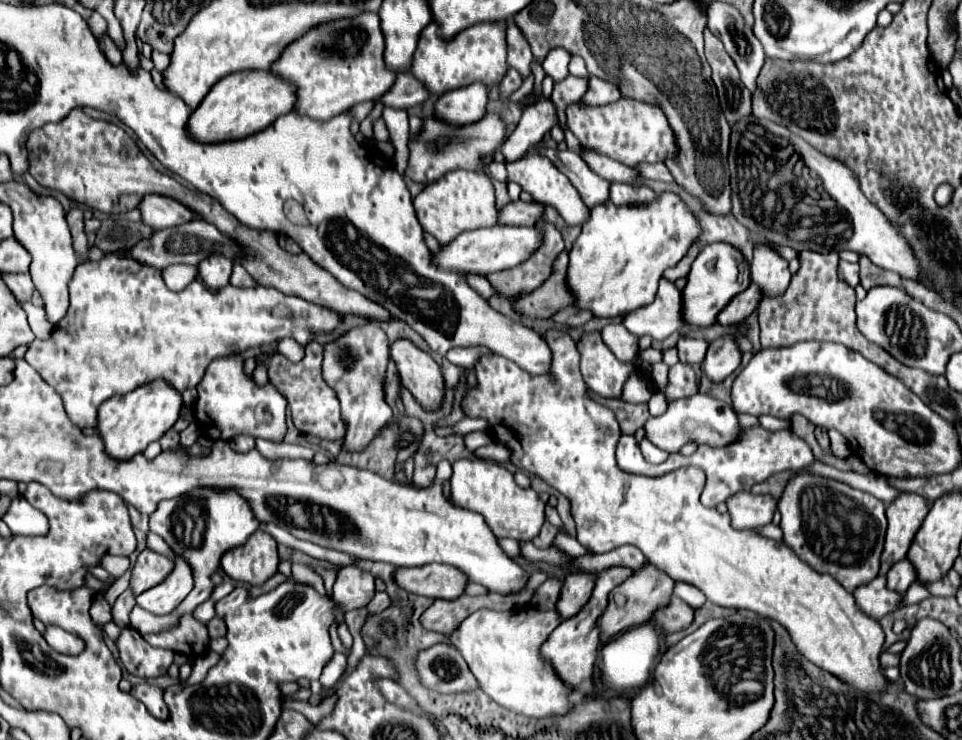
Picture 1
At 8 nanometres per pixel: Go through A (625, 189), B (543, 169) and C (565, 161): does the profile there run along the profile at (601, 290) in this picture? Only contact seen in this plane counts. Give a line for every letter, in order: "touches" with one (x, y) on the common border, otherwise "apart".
A: touches (631, 203)
B: touches (588, 216)
C: touches (599, 203)

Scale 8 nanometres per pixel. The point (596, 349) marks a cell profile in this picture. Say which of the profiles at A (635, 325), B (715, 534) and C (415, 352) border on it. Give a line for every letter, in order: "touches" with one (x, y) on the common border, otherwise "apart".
A: apart
B: touches (578, 365)
C: apart

